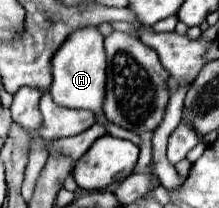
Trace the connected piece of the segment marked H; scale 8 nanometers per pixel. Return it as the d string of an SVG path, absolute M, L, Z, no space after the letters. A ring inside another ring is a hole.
M83 27L75 31L55 53L53 61L53 85L51 85L51 97L57 105L69 107L69 109L89 109L97 115L101 125L105 125L107 133L115 137L128 139L140 146L139 136L133 131L127 131L111 121L105 119L103 113L103 99L105 99L105 49L103 49L103 35L97 31L97 27Z

